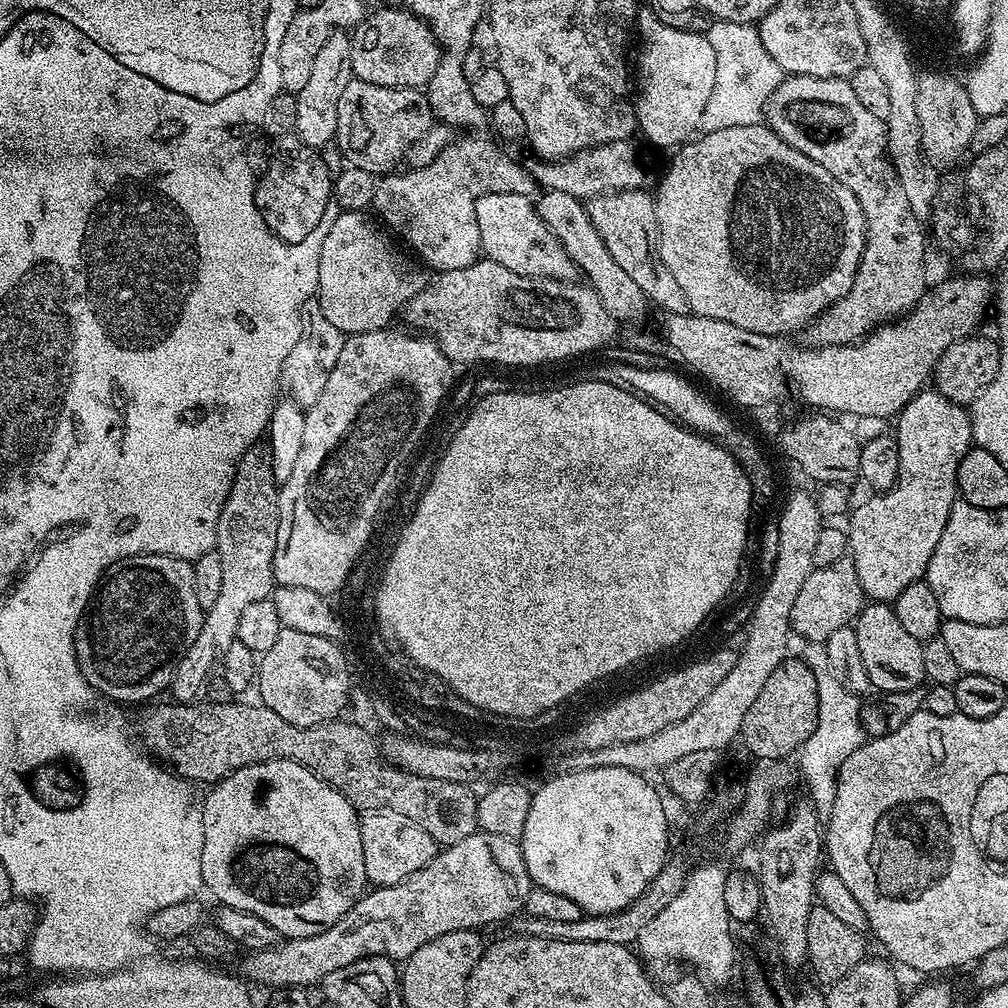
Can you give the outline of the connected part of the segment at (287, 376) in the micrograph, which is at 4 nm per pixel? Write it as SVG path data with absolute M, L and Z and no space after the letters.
M313 298L305 302L304 309L300 311L298 342L294 342L294 350L286 354L280 375L283 391L301 408L307 410L314 406L314 402L318 402L322 389L330 379L330 370L334 370L334 365L338 363L338 353L342 350L345 339L345 333L340 332L338 326L326 318L326 314L322 314L319 299Z

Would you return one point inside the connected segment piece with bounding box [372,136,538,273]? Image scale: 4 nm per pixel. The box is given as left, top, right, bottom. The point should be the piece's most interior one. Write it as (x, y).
(433, 209)

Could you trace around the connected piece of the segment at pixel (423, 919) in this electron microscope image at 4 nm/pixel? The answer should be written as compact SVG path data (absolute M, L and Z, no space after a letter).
M477 830L472 836L462 838L462 842L441 847L436 857L422 866L422 870L410 874L410 878L389 888L373 887L365 891L356 905L342 919L334 922L334 926L330 926L330 930L310 938L278 942L273 948L261 952L248 952L245 955L243 975L249 981L268 984L269 989L304 988L308 984L319 985L326 974L342 970L342 966L350 966L350 962L358 962L367 956L386 956L393 962L404 962L420 946L450 934L451 931L480 930L483 924L496 924L499 920L508 919L511 921L517 915L515 912L519 913L523 909L532 887L534 885L526 870L524 852L519 843Z

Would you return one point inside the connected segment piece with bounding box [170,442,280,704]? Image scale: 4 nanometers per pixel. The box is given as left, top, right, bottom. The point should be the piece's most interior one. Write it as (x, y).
(247, 529)

